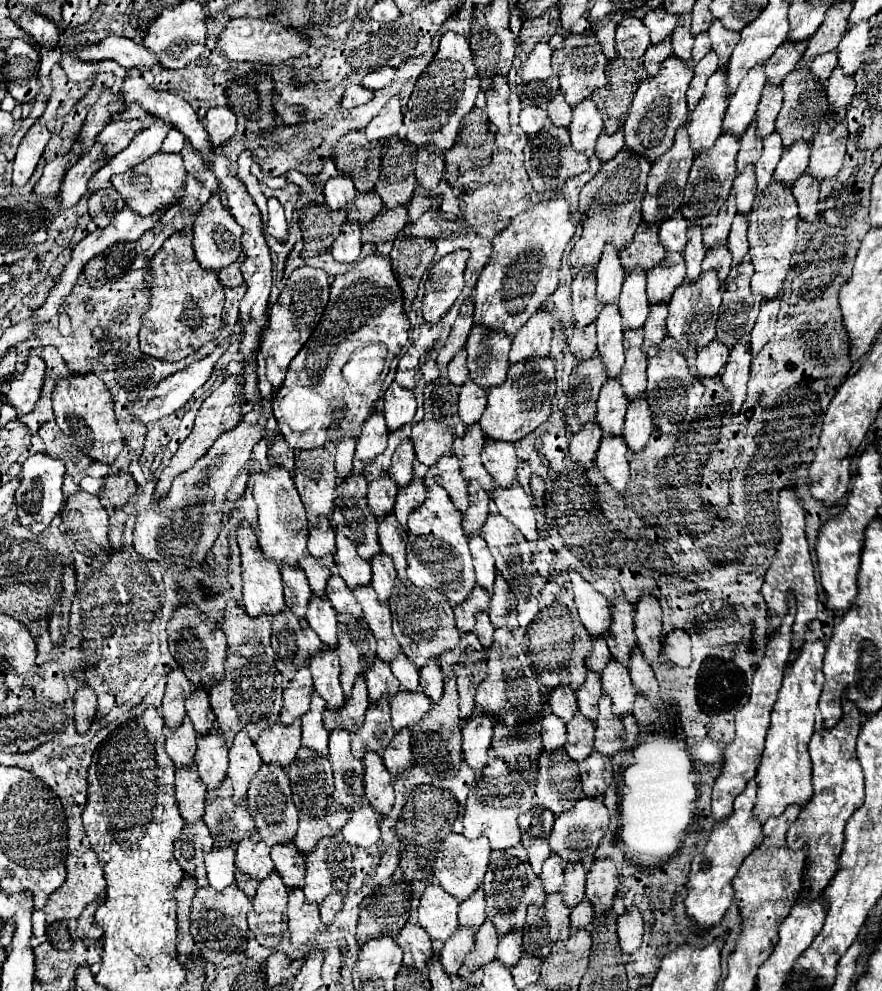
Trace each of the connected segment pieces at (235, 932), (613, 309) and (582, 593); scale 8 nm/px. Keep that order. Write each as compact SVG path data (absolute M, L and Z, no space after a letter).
M236 884L228 886L224 892L216 892L212 886L204 886L196 890L196 896L192 900L192 912L190 912L190 920L192 920L190 930L194 942L202 950L210 950L212 964L220 964L232 952L244 952L248 942L246 916L250 910L252 910L250 898Z
M604 304L596 318L598 328L598 354L606 364L608 378L620 378L620 370L624 364L624 338L622 338L622 316L618 304Z
M568 568L570 580L572 580L572 590L574 590L574 600L578 608L578 616L590 636L606 636L608 634L608 618L610 618L610 604L606 598L592 588L588 580L584 580L576 570Z

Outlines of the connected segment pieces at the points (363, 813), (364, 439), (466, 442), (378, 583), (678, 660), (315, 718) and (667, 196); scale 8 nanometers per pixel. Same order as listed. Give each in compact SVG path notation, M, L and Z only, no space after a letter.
M362 798L362 802L354 806L350 820L342 826L342 836L344 836L344 840L350 842L352 846L368 848L368 846L372 846L372 844L376 844L376 842L380 840L380 826L378 826L378 824L380 824L380 814Z
M372 412L362 426L362 434L356 444L356 458L368 462L374 456L382 454L386 448L386 438L388 438L388 426L384 422L384 414Z
M478 422L468 426L464 437L456 437L453 443L454 454L460 460L462 476L466 480L478 480L480 486L492 494L494 481L490 474L484 470L481 461L481 452L484 446L484 434Z
M380 552L370 560L370 564L372 564L372 586L378 594L378 598L386 602L392 586L396 584L396 570L394 570L392 558L388 554Z
M672 630L664 640L664 654L678 666L690 666L692 642L686 630Z
M312 694L310 710L302 716L302 744L314 748L320 754L328 754L328 730L322 724L322 712L326 708L324 698Z
M680 126L676 130L674 146L668 150L668 154L662 154L660 158L656 158L652 162L652 170L648 174L648 190L646 190L646 196L644 196L644 202L642 202L642 216L644 216L646 222L664 222L664 218L668 218L668 214L674 214L682 206L684 186L686 186L688 172L692 168L694 156L696 154L690 146L688 128Z

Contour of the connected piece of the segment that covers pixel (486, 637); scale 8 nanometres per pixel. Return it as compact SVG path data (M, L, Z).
M482 610L480 614L476 614L474 634L478 636L480 644L488 650L488 648L490 648L490 644L492 644L492 634L494 634L494 626L492 626L492 622L490 622L490 618L488 618L488 612L484 612L484 610Z

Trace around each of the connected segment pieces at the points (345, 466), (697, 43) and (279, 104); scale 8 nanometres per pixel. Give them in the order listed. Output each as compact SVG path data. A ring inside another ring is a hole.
M344 438L336 444L336 470L340 476L348 476L352 472L352 456L354 456L354 438Z
M700 32L700 34L694 38L692 58L698 62L698 60L702 60L708 52L710 52L710 40L708 40L708 34L706 34L706 32Z
M274 94L272 98L272 104L274 104L274 110L276 114L289 125L299 124L304 114L304 108L300 105L286 104L278 94Z

